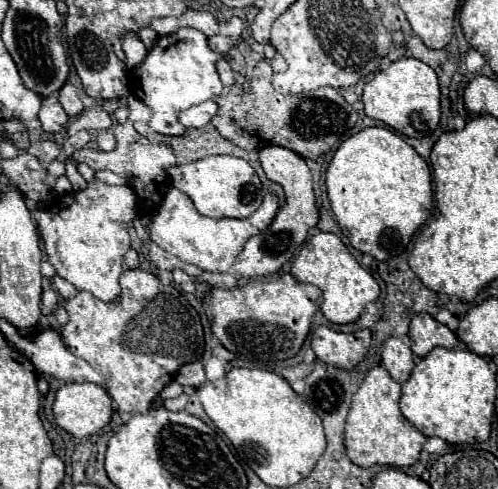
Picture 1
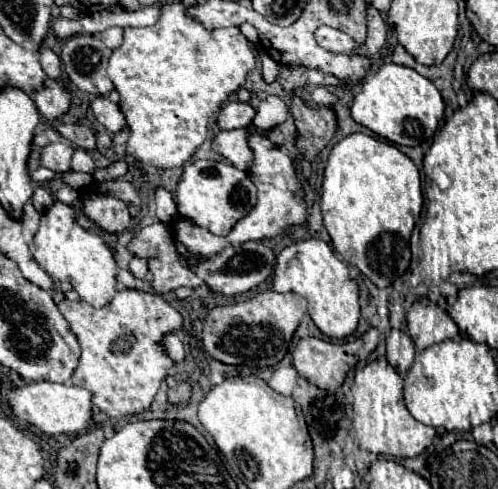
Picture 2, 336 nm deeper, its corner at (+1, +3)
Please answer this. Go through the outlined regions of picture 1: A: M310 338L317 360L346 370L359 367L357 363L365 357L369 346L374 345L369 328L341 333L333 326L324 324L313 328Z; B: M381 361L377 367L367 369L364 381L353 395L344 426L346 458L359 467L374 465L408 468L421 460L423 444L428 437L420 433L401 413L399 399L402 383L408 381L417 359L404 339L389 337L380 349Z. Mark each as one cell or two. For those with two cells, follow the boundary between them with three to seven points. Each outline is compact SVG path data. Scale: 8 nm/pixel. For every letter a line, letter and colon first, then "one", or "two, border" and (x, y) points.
A: one
B: two, border (379, 364), (390, 375), (401, 384)

